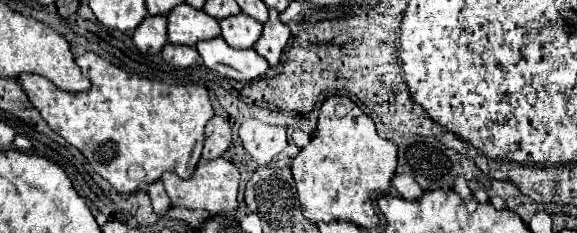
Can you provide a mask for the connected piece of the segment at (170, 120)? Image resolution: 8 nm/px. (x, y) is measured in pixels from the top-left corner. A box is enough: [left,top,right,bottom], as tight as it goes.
[20,52,214,194]

